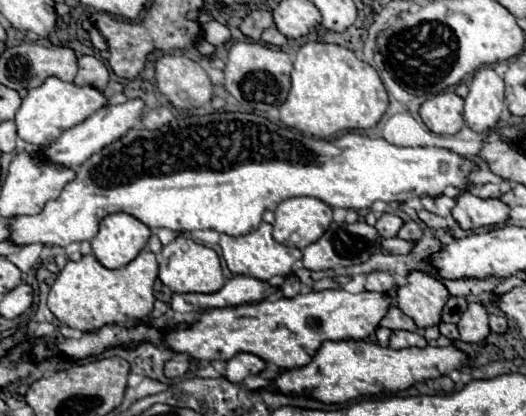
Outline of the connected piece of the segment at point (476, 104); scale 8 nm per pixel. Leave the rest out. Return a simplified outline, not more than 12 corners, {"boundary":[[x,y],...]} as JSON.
{"boundary":[[490,66],[476,70],[464,120],[474,132],[496,126],[504,80]]}

